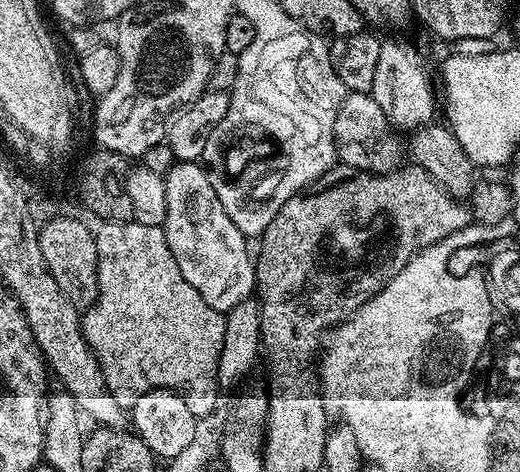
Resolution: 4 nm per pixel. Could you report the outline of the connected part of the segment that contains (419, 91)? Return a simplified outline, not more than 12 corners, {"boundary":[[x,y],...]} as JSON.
{"boundary":[[382,42],[370,94],[396,130],[436,120],[423,57]]}

